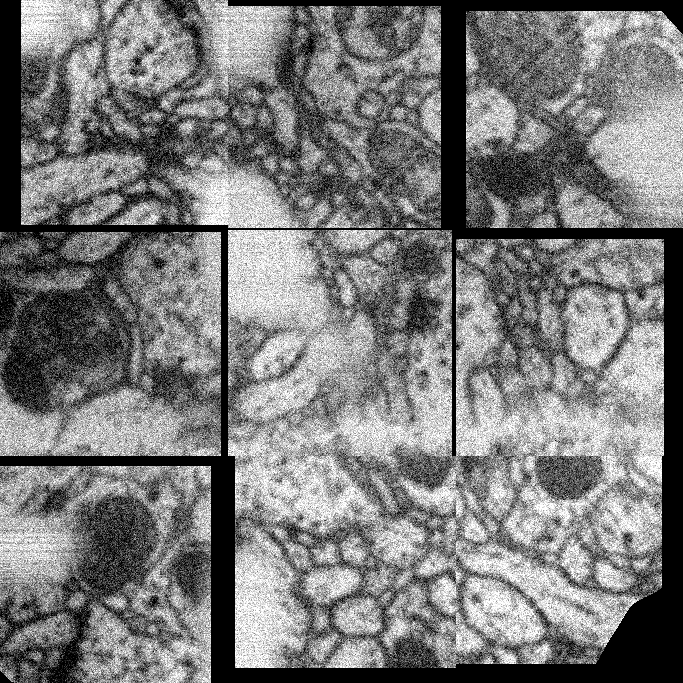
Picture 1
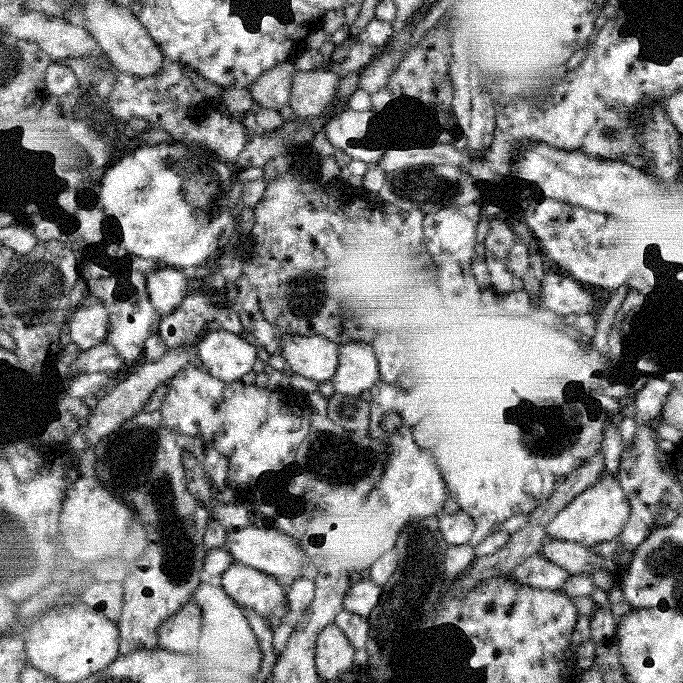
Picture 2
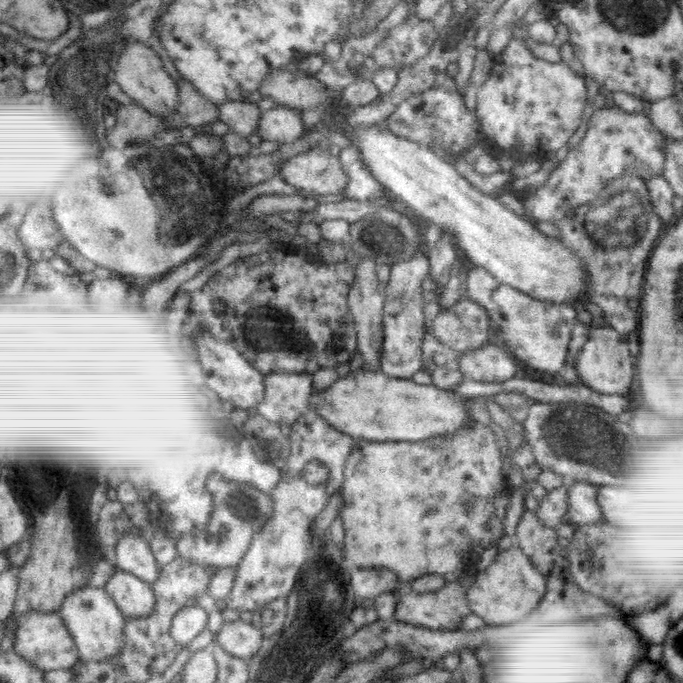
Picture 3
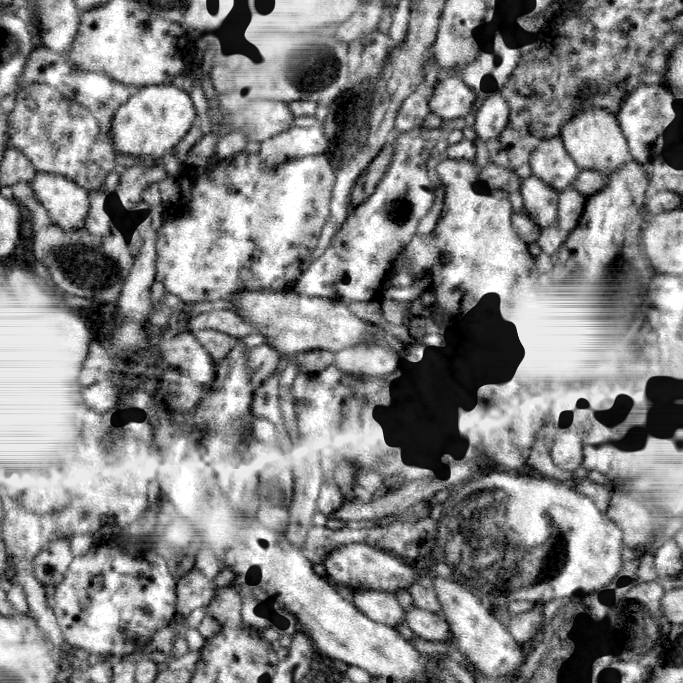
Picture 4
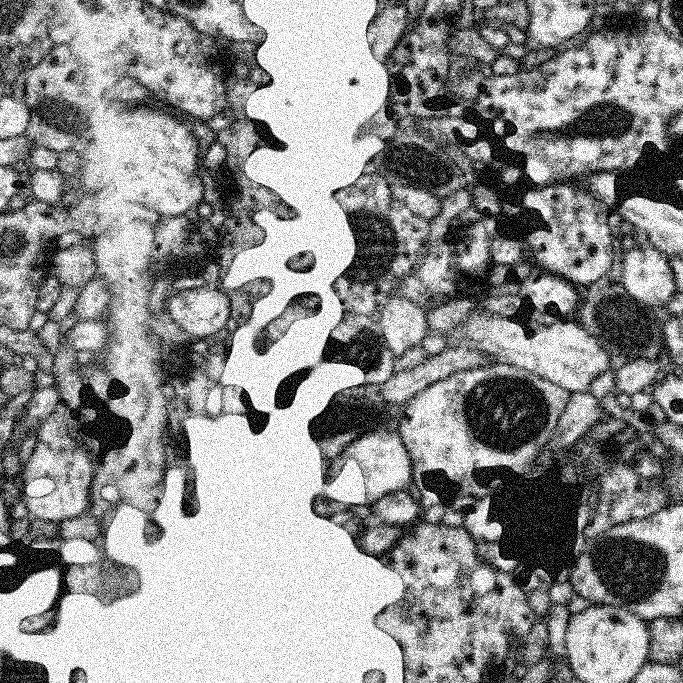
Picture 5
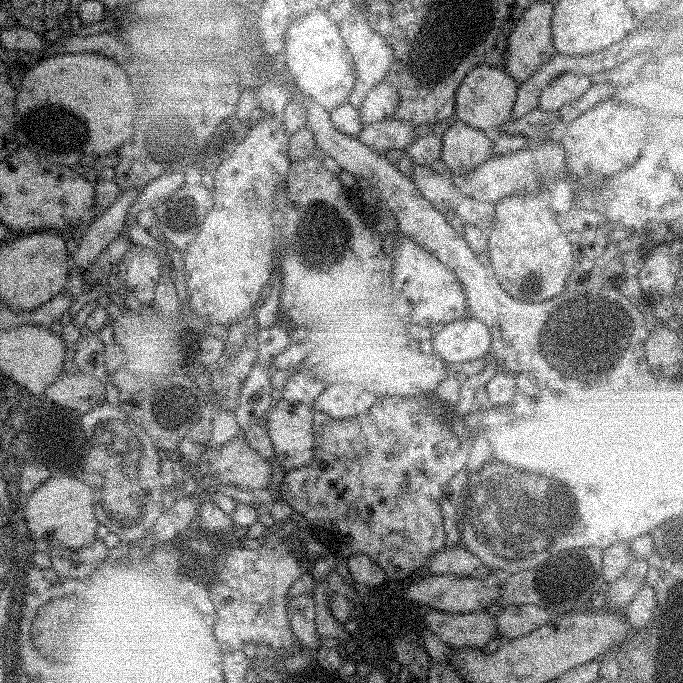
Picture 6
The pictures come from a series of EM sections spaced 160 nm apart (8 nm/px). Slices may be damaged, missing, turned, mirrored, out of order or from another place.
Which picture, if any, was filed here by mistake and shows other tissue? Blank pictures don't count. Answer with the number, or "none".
none

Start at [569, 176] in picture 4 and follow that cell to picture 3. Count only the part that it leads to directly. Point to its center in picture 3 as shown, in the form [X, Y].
[136, 598]

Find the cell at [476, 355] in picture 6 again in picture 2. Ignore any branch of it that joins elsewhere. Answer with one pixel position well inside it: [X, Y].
[224, 355]

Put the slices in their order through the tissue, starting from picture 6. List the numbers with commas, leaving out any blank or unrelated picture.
6, 1, 4, 3, 2, 5

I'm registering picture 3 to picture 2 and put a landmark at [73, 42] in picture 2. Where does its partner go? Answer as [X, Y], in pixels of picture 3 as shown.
[72, 42]

